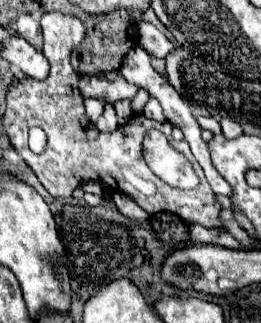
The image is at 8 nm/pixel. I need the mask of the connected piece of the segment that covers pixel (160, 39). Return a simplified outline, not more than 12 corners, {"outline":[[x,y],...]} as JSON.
{"outline":[[140,21],[140,45],[166,57],[174,45],[154,25]]}

